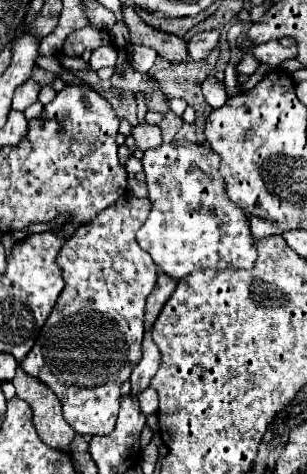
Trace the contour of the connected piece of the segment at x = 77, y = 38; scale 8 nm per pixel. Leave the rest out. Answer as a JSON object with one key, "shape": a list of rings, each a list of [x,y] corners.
{"shape":[[[83,27],[79,31],[73,31],[65,43],[61,53],[65,57],[81,57],[83,51],[87,49],[97,49],[101,45],[111,45],[111,35],[109,31],[99,31],[95,27]]]}

